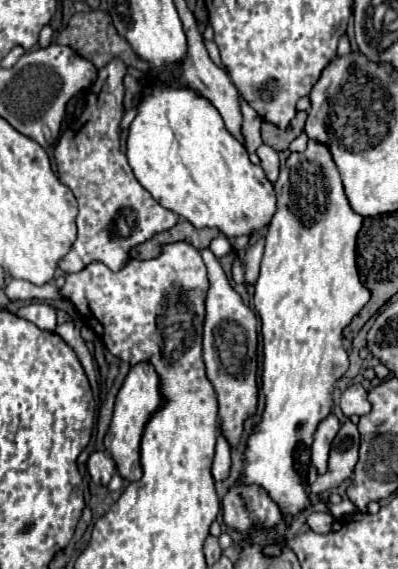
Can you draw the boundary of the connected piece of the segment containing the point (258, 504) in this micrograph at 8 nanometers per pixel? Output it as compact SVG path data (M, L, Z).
M235 484L223 498L223 518L227 526L245 534L253 526L277 526L281 522L281 510L261 488Z

